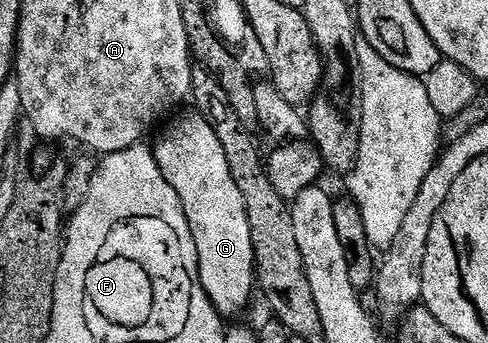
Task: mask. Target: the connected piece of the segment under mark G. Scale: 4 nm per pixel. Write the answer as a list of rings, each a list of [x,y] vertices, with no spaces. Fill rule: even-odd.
[[[197,111],[189,112],[183,117],[176,118],[159,135],[158,142],[153,142],[154,158],[164,179],[172,183],[172,191],[180,195],[180,203],[184,207],[184,215],[192,231],[192,239],[196,243],[200,283],[204,291],[212,299],[216,311],[223,319],[238,319],[241,318],[238,316],[249,307],[254,293],[256,297],[254,248],[248,211],[244,211],[244,195],[240,195],[240,187],[236,187],[236,179],[232,179],[232,171],[228,171],[228,159],[224,159],[224,147],[220,147],[220,139],[216,139],[212,123],[208,123],[208,119],[204,119]]]

